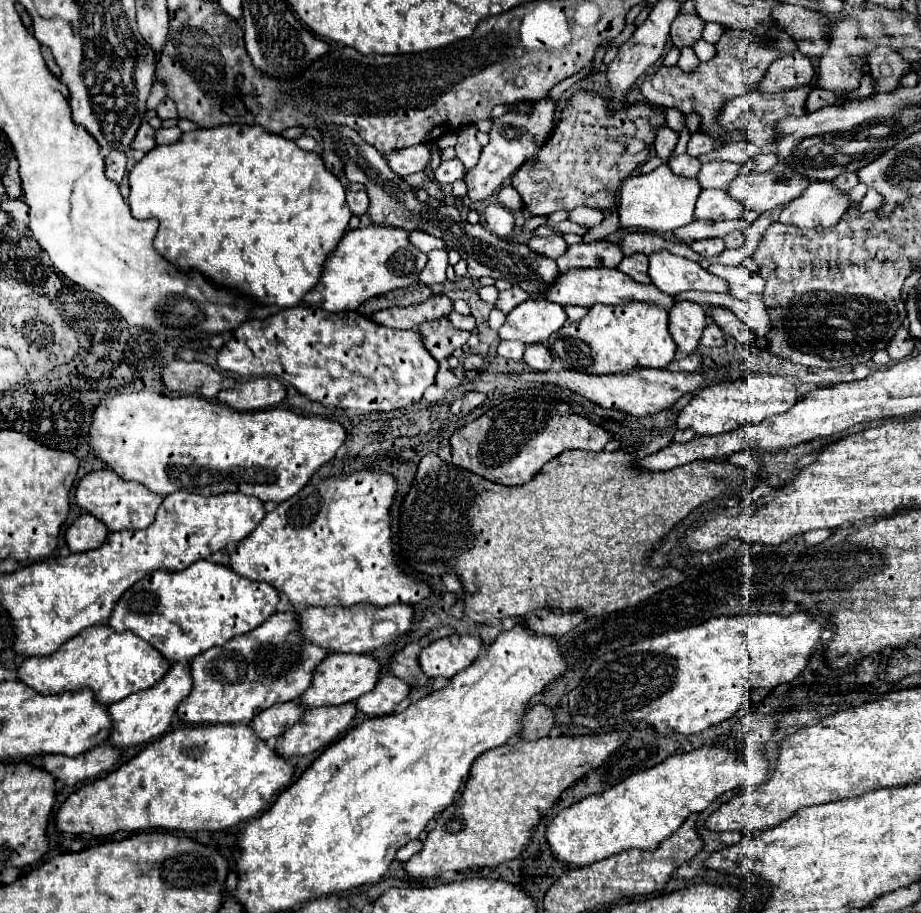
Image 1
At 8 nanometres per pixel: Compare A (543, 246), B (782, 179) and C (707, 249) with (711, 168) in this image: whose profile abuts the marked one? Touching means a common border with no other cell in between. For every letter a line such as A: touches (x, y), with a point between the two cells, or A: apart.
A: apart
B: touches (732, 181)
C: apart

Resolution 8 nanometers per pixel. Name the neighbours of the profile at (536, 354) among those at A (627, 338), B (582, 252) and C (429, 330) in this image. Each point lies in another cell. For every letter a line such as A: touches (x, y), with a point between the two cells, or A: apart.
A: touches (549, 351)
B: apart
C: apart

